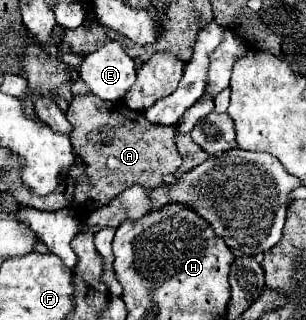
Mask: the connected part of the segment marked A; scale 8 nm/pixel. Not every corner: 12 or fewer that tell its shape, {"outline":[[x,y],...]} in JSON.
{"outline":[[93,93],[65,115],[93,179],[81,219],[183,161],[175,127]]}

